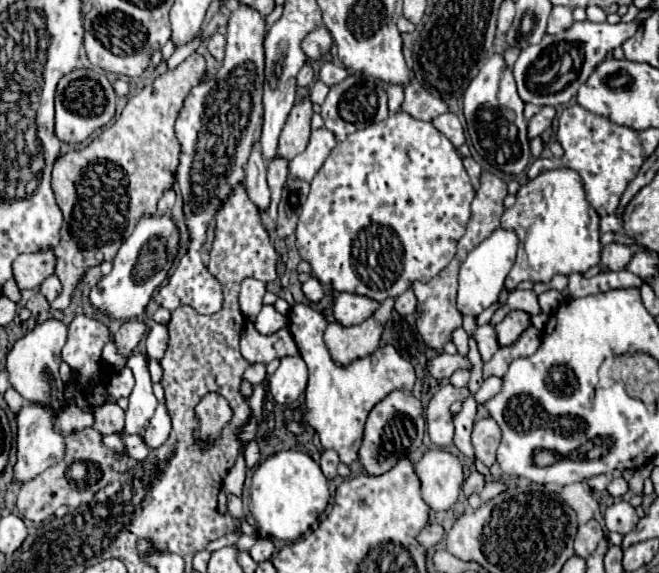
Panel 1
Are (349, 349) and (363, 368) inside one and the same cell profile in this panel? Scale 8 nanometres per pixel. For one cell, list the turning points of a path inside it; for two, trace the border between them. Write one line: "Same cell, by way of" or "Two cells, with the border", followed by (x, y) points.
Two cells, with the border (330, 320), (329, 325), (324, 331), (323, 338), (332, 361), (338, 367), (347, 367), (358, 359), (369, 357), (382, 345)

